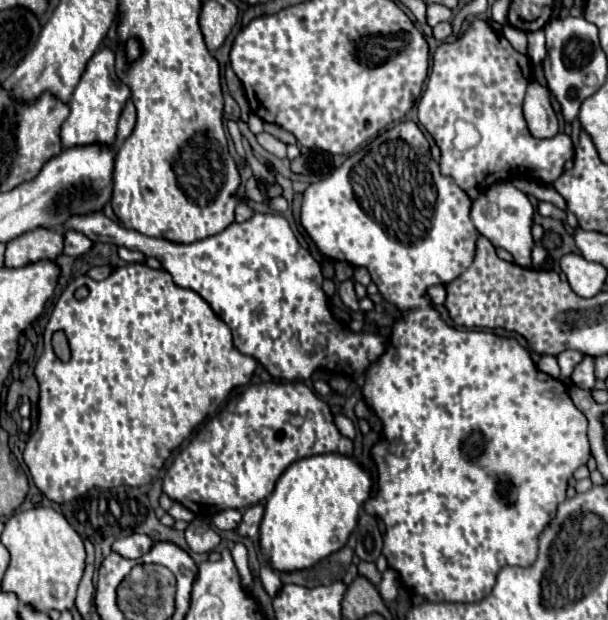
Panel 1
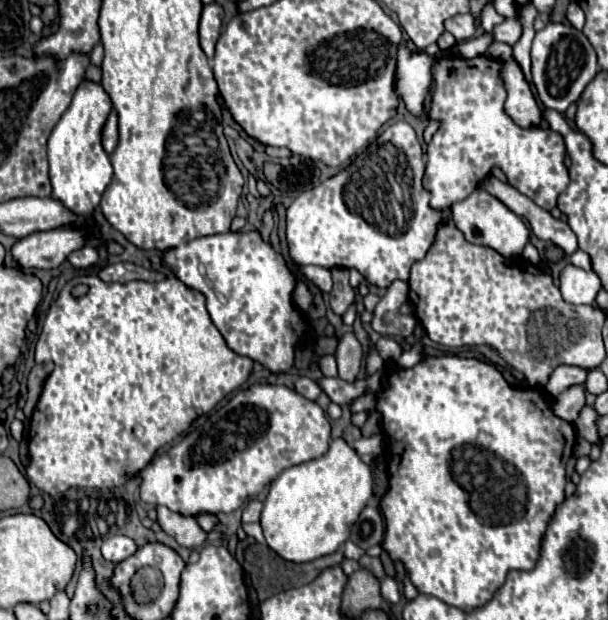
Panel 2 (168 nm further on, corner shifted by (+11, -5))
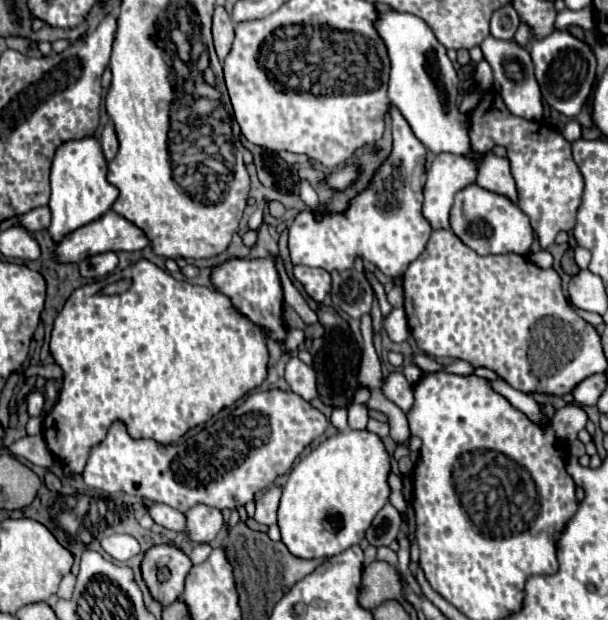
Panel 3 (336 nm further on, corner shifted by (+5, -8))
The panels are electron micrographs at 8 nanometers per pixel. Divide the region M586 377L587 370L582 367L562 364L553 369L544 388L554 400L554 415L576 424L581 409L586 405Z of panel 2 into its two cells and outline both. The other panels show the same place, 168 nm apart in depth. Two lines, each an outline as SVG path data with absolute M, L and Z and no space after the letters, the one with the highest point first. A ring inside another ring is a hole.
M562 364L553 369L544 388L552 398L556 398L563 391L573 386L584 386L587 377L587 370L582 367Z
M584 386L569 387L558 397L554 398L553 412L558 418L565 419L566 422L576 424L577 417L581 409L586 405L586 389Z

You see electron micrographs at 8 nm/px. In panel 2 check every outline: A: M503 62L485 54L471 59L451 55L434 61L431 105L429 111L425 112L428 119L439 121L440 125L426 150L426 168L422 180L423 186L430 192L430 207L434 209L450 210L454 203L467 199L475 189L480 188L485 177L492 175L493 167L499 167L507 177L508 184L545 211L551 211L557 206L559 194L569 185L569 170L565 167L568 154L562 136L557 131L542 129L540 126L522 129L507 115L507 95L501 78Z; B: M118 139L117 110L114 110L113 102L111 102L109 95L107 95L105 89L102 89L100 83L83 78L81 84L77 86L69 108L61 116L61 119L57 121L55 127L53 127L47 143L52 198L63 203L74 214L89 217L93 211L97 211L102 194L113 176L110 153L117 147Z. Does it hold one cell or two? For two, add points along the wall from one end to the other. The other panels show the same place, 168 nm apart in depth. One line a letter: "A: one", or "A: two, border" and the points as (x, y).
A: one
B: two, border (113, 110), (105, 119), (101, 131), (101, 146), (109, 154)

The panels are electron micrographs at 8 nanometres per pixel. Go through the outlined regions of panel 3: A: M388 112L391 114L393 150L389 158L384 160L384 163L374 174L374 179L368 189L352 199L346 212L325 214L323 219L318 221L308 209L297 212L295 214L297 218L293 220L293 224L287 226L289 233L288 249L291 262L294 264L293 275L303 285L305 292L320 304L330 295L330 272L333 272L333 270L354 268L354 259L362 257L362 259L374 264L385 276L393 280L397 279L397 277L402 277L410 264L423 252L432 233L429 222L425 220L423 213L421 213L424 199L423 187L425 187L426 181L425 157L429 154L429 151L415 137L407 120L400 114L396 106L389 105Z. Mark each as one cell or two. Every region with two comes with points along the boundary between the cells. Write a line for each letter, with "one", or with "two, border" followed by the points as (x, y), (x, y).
A: two, border (294, 265), (308, 265), (326, 269), (329, 272)

